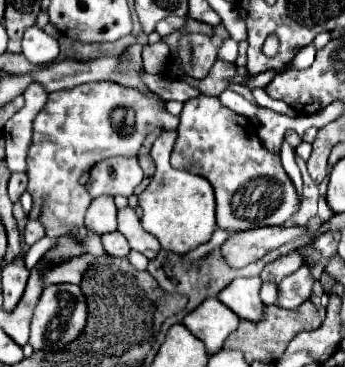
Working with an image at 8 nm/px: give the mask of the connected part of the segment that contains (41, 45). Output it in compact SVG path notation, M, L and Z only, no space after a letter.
M31 26L23 34L23 54L31 64L51 64L59 56L59 44L41 28Z

